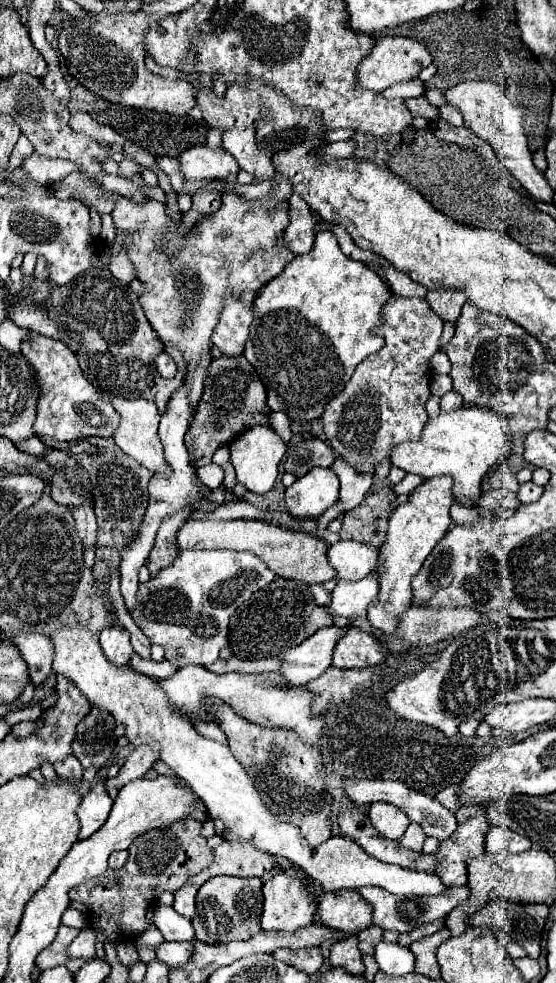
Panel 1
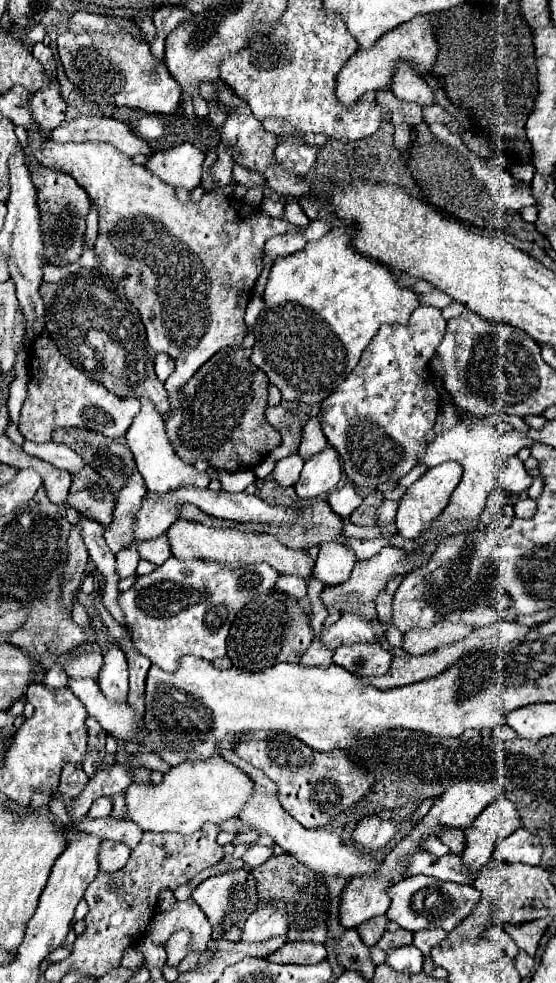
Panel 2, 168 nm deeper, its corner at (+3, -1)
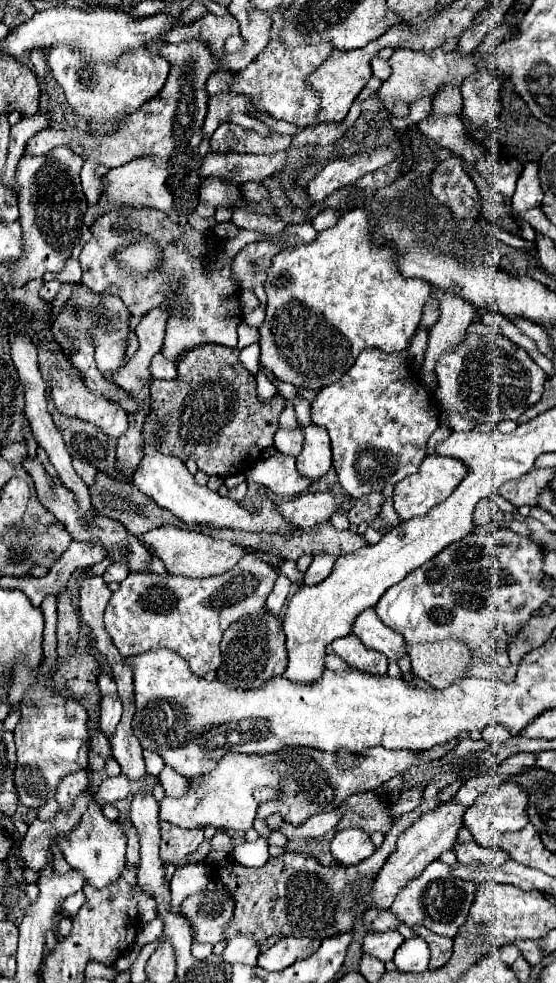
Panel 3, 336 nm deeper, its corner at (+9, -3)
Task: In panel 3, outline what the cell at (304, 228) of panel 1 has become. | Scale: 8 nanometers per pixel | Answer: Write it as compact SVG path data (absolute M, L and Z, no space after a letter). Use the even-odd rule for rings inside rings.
M253 242L247 244L233 260L233 274L241 288L253 290L265 282L265 274L271 266L271 258L281 252L275 242Z

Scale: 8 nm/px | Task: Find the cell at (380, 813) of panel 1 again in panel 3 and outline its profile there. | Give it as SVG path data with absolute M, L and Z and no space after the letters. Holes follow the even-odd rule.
M363 828L339 830L331 842L331 852L335 860L343 866L353 866L375 852L375 844Z

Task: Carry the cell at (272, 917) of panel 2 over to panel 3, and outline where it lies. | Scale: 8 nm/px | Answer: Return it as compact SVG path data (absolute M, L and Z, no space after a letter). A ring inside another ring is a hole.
M249 934L233 936L227 942L227 948L223 950L225 962L241 962L241 964L255 966L257 964L257 956L259 956L259 946L257 946L255 938L249 936Z

